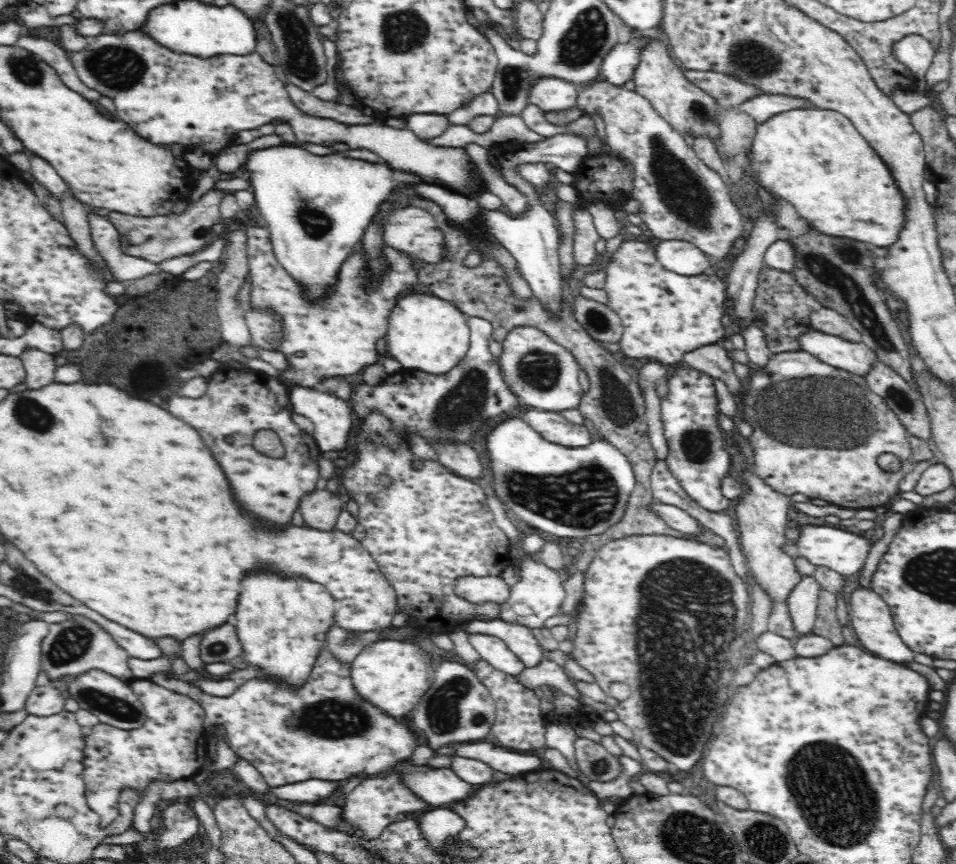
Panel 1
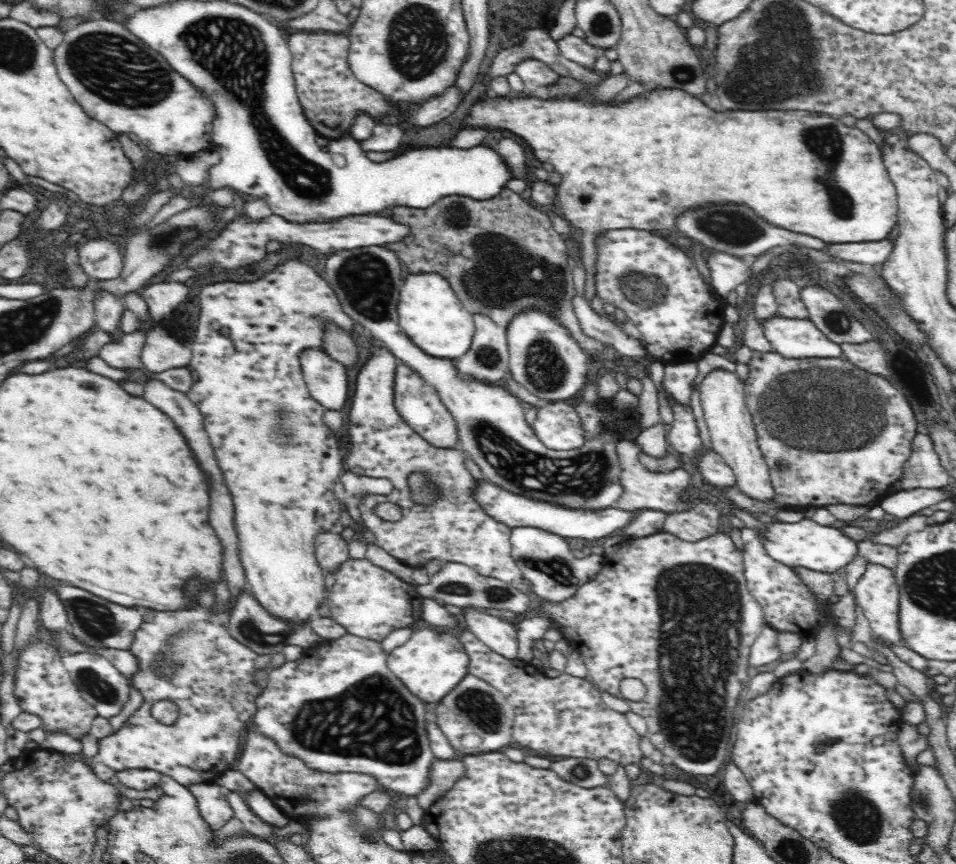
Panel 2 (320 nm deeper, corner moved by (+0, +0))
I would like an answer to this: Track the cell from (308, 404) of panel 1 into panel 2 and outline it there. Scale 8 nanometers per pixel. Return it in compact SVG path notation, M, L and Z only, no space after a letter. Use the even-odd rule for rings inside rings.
M308 348L307 351L300 352L301 370L303 379L307 384L309 394L313 400L319 403L325 410L342 410L344 404L348 402L348 374L347 368L334 361L323 348Z

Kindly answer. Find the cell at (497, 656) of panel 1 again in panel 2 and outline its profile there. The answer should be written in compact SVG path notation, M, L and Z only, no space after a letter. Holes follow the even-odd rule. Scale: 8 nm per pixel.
M475 606L463 607L465 624L473 631L478 640L482 640L494 652L506 658L517 658L519 640L517 629L502 616L486 613Z

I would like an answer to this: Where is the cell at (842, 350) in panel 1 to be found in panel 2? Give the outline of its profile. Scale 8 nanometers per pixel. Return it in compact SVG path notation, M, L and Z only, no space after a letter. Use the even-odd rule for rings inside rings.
M773 315L770 319L763 320L762 329L773 351L782 356L794 359L836 359L842 356L842 350L838 344L830 342L810 319L784 319L779 315Z

